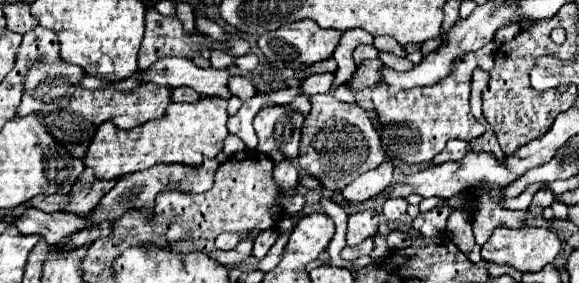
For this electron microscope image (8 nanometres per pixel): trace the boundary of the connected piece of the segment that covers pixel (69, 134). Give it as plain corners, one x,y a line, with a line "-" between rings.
144,82
130,92
118,92
114,88
100,88
100,90
78,88
74,92
70,104
66,106
66,110
62,110
60,114
46,114
44,120
48,124
48,130
54,134
54,138
58,138
58,142
62,142
70,154
74,154
76,158
84,158
90,138
94,136
96,126
100,126
102,122
112,120
118,128
130,130
148,120
162,118
170,104
172,104
170,88
158,86
154,82

